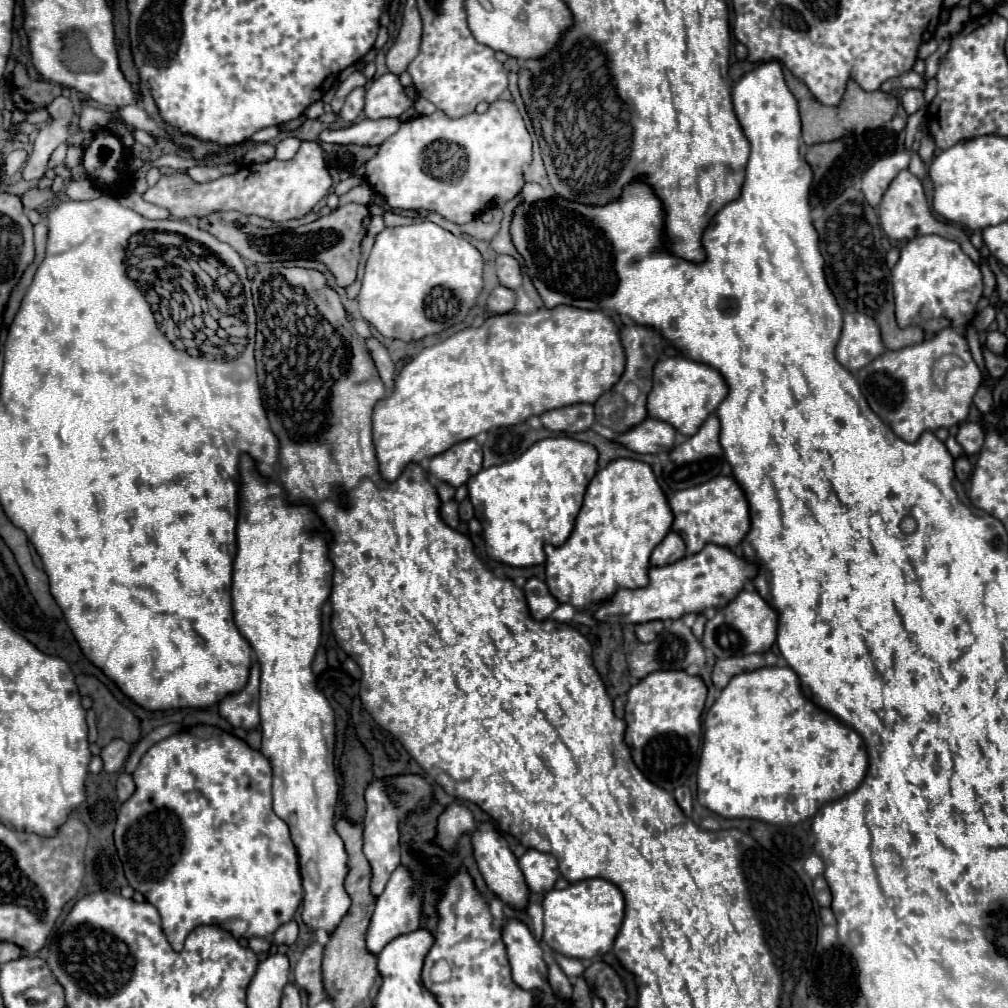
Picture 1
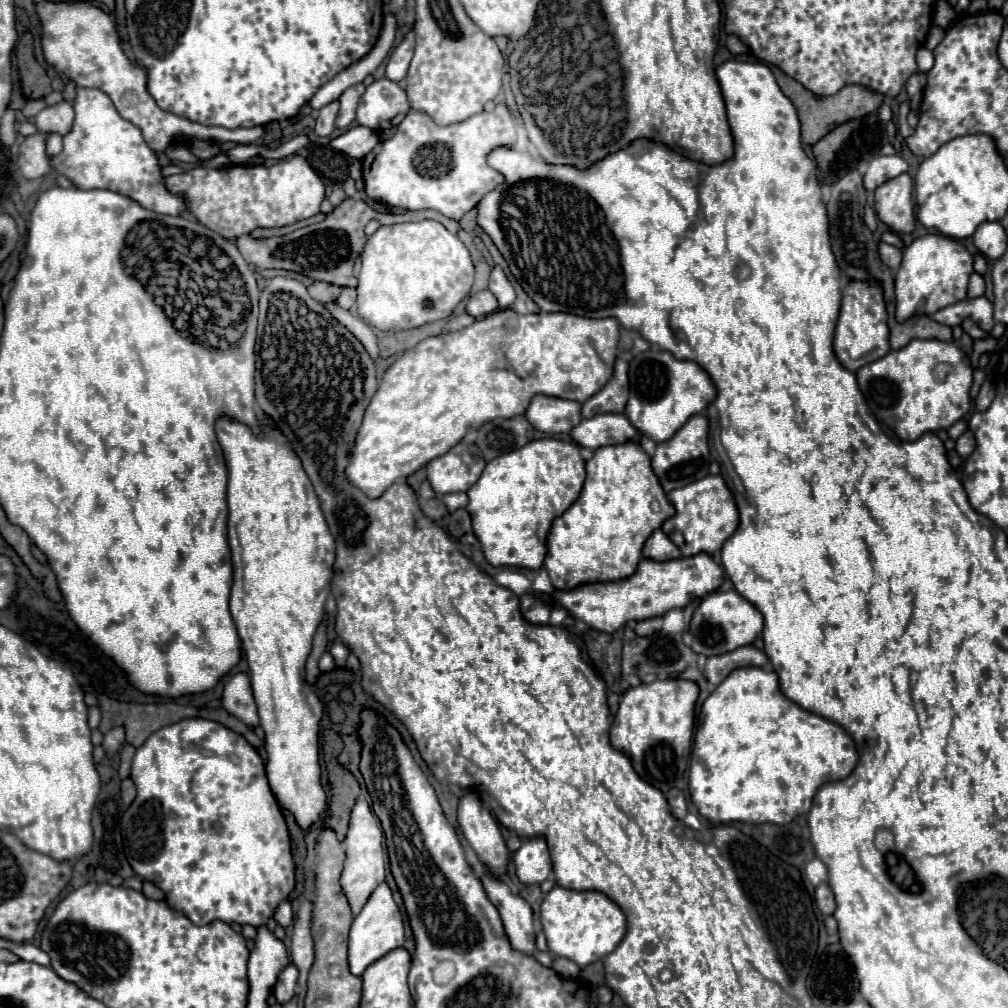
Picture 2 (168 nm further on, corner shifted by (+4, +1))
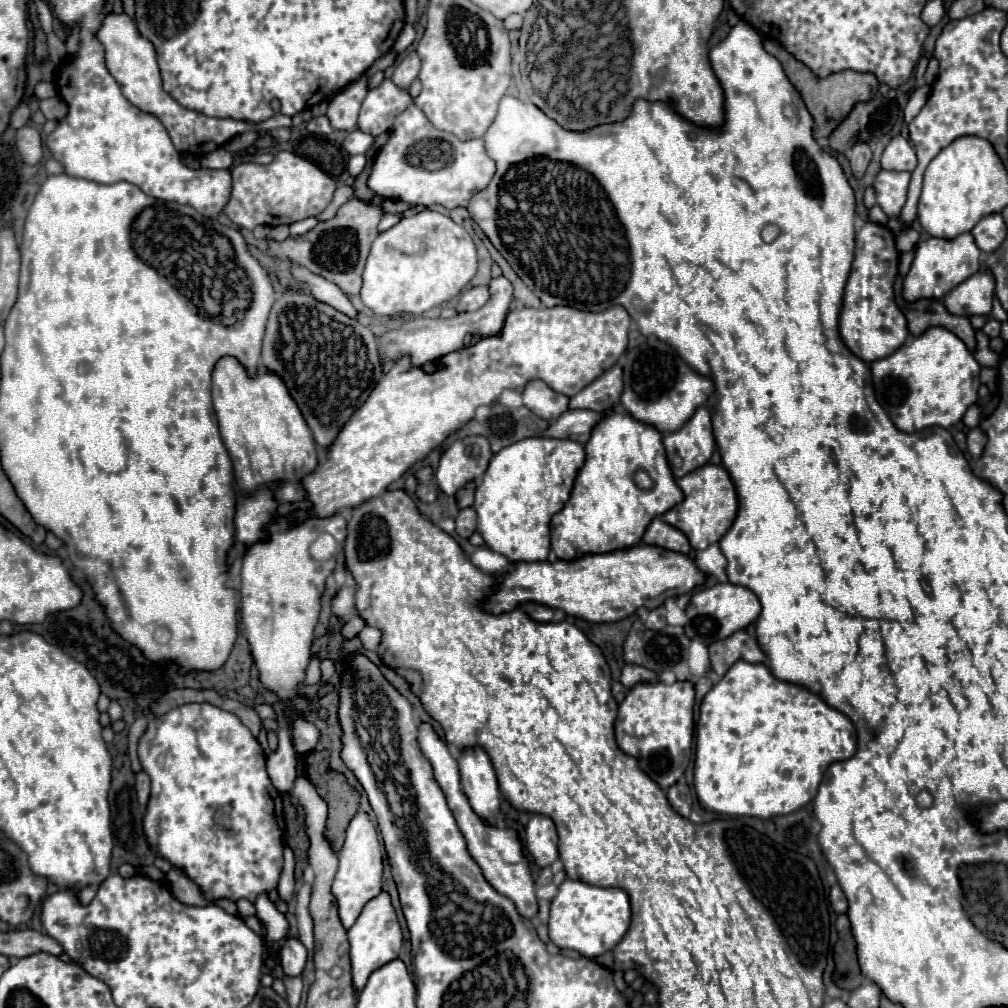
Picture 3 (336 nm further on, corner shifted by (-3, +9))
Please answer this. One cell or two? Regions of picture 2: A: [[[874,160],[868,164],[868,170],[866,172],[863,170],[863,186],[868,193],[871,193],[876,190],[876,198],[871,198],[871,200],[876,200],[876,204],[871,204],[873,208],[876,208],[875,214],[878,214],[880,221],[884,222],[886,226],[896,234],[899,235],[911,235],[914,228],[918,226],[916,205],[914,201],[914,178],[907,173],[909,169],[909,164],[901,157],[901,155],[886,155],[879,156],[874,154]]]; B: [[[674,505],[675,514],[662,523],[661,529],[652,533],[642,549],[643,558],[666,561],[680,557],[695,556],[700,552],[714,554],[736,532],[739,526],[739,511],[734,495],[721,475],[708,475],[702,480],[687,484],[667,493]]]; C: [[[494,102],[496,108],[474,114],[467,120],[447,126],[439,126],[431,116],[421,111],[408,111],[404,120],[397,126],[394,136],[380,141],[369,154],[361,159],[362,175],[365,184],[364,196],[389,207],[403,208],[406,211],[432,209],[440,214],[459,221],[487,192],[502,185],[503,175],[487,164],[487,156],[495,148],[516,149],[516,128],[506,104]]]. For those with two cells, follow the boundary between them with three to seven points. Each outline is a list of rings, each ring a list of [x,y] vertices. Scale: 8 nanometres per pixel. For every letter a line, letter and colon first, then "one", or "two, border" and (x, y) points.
A: two, border (906, 173), (903, 172), (895, 175), (875, 189)
B: two, border (661, 528), (678, 548), (681, 556)
C: one

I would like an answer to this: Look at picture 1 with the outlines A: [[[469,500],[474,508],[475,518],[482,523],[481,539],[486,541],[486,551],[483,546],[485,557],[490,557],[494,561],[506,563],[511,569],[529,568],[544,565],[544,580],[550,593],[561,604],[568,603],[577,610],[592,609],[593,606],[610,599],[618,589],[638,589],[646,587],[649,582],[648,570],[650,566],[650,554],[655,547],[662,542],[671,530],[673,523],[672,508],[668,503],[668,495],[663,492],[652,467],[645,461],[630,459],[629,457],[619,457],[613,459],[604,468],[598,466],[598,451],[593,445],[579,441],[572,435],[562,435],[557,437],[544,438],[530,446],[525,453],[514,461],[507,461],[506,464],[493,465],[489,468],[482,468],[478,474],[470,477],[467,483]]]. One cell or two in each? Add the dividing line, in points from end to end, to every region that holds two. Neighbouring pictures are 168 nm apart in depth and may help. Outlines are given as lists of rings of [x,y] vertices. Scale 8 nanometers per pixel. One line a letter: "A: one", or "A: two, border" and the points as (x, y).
A: two, border (599, 468), (586, 486), (569, 535), (559, 545), (548, 543), (544, 547), (544, 564)

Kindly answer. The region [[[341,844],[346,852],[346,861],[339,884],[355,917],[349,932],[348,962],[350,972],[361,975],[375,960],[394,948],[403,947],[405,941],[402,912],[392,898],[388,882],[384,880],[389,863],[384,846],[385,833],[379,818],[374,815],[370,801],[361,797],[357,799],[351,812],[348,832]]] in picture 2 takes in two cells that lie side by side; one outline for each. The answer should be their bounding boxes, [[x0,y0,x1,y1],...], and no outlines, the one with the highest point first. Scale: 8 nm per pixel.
[[339,797,389,917],[348,882,404,975]]

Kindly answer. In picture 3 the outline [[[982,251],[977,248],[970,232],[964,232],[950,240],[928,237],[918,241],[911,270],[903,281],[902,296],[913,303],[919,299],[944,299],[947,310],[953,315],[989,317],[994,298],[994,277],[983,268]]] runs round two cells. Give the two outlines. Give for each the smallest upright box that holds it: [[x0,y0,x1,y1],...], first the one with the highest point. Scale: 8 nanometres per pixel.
[[902,232,983,303],[944,268,994,317]]

